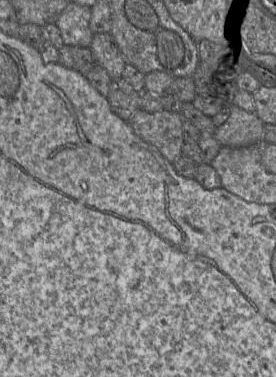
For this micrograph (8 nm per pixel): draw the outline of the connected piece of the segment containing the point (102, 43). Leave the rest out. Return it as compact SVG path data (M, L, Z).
M95 33L89 47L97 65L107 71L111 80L122 78L127 62L110 33Z

